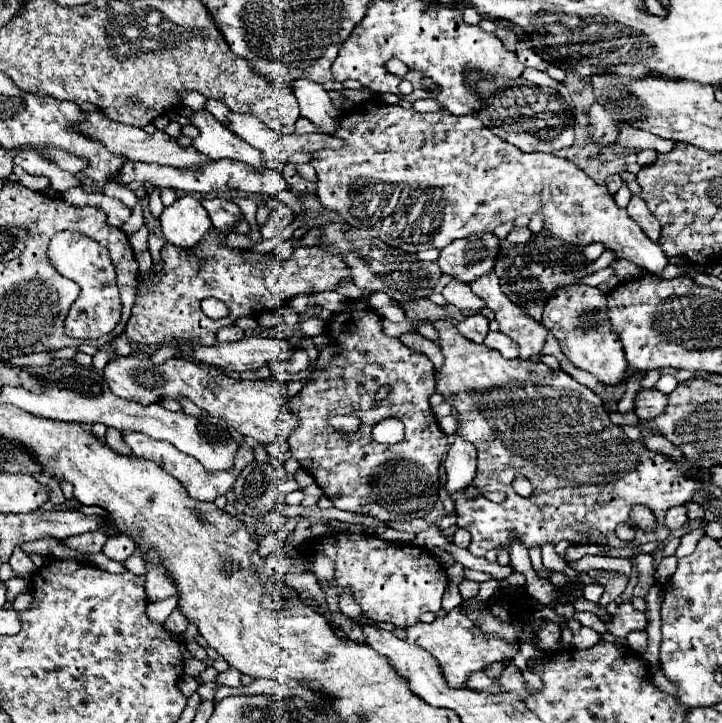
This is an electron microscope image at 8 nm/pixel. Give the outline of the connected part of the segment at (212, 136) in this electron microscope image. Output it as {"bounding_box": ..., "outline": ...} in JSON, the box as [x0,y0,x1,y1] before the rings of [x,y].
{"bounding_box":[190,111,264,169],"outline":[[[194,111],[190,115],[190,125],[194,125],[200,135],[192,141],[192,147],[204,153],[210,159],[238,159],[254,169],[264,169],[262,153],[248,145],[246,141],[240,141],[230,129],[226,129],[220,121],[216,121],[208,111]]]}

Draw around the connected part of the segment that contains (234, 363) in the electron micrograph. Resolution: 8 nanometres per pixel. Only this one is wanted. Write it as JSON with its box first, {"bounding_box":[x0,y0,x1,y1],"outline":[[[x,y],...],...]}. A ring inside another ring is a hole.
{"bounding_box":[192,337,292,371],"outline":[[[244,337],[234,343],[216,343],[212,347],[194,347],[192,357],[200,363],[220,367],[224,371],[252,371],[270,361],[288,361],[292,345],[274,337]]]}

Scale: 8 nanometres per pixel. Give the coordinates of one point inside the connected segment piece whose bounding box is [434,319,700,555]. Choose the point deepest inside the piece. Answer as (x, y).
(522, 416)

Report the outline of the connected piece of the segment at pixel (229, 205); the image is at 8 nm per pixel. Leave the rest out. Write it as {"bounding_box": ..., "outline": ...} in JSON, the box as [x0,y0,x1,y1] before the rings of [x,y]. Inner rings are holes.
{"bounding_box":[202,199,242,231],"outline":[[[210,199],[202,201],[202,207],[208,211],[208,217],[216,229],[230,231],[236,227],[238,219],[242,217],[242,211],[236,203],[226,201],[226,199]]]}

